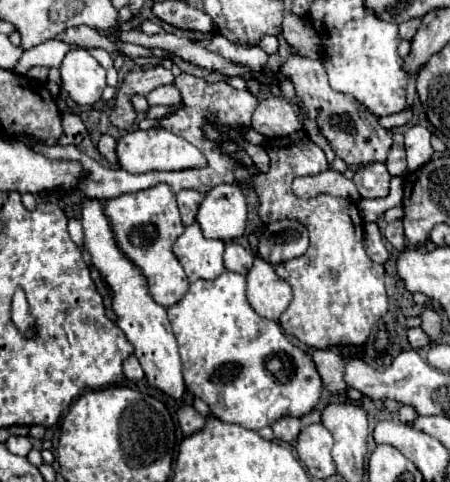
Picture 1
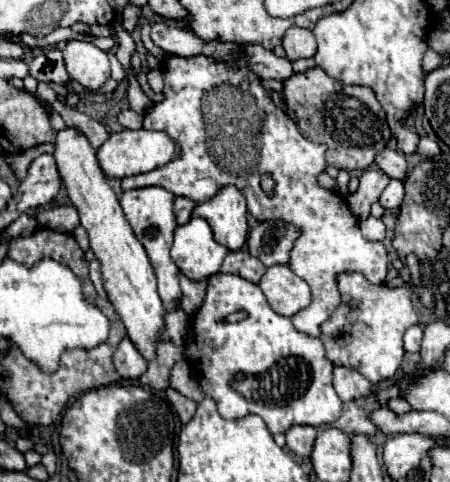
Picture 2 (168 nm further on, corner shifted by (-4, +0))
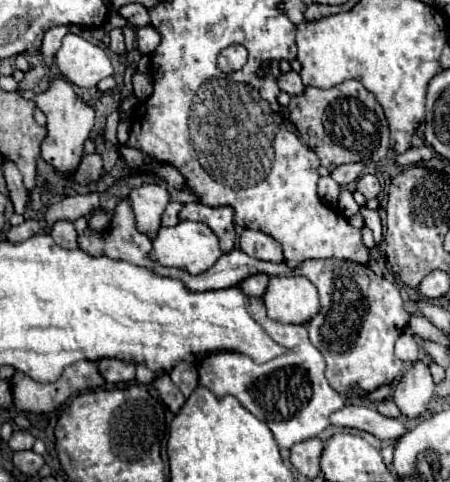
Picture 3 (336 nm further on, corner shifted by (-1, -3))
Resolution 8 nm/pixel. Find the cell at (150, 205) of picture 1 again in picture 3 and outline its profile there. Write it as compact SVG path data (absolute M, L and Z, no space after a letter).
M143 184L129 192L129 200L133 204L133 214L137 228L145 232L151 240L161 228L161 216L165 206L169 204L169 194L159 184Z

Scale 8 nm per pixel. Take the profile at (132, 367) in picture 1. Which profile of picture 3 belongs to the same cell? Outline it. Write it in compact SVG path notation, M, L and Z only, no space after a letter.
M101 360L99 370L103 378L109 384L121 384L121 382L133 382L135 380L135 368L137 364L129 364L127 360Z

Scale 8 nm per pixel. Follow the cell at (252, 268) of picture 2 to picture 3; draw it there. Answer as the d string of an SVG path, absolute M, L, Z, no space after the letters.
M253 274L253 276L247 276L245 280L241 280L241 284L237 284L247 296L263 296L265 288L267 288L267 282L269 282L269 276L265 274Z

